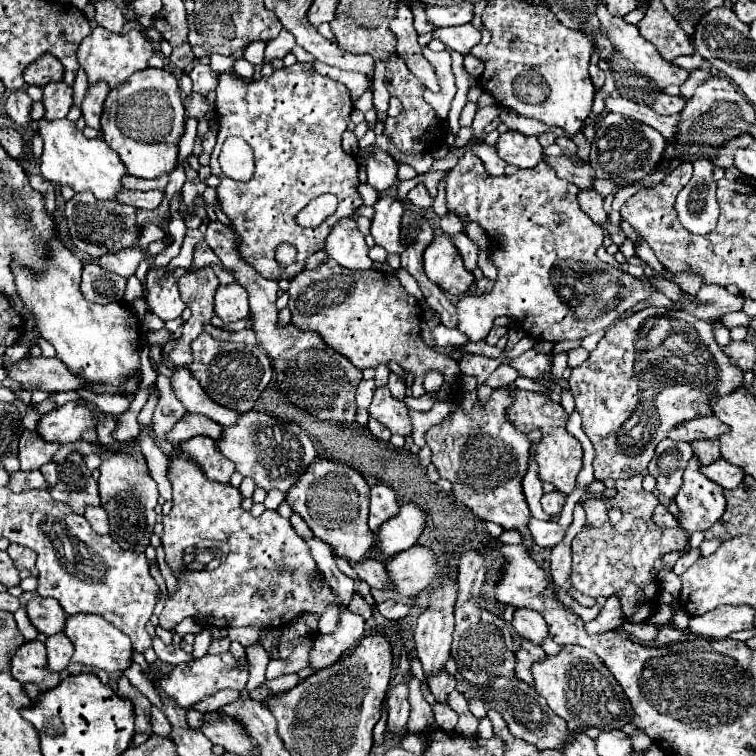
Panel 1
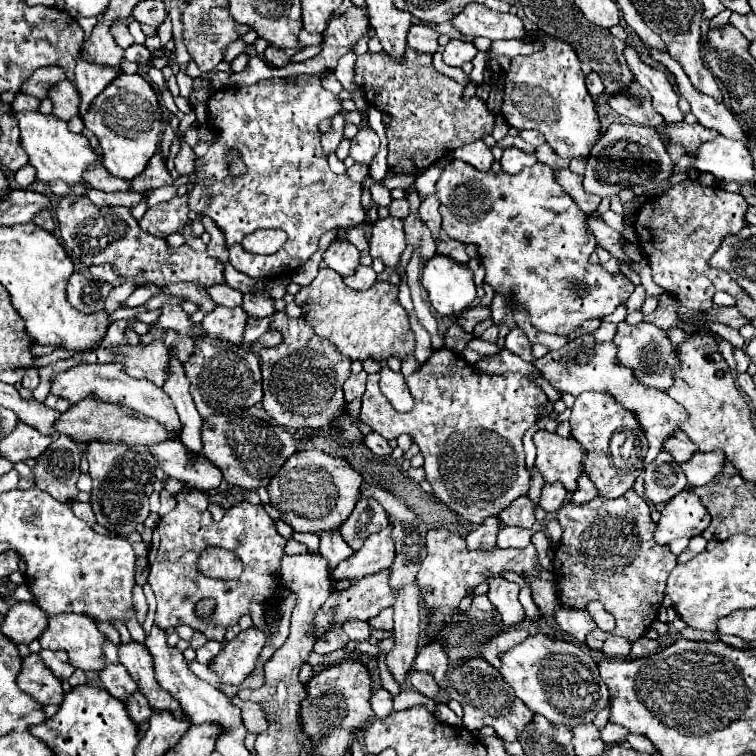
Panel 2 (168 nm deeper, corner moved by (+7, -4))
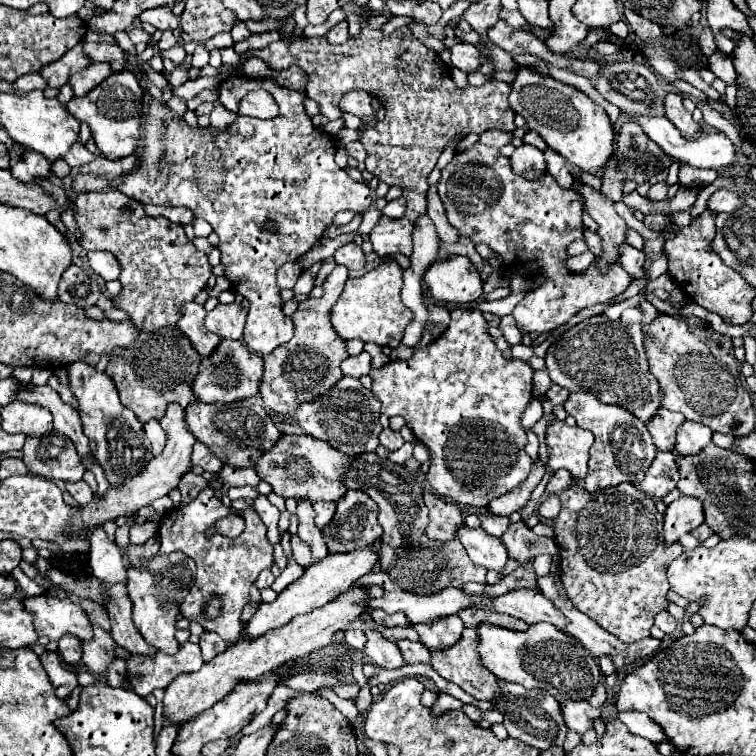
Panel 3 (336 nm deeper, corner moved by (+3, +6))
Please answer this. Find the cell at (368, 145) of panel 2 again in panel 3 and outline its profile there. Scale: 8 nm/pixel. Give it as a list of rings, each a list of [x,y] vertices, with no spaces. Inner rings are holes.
[[[348,91],[348,93],[340,99],[338,107],[340,107],[340,109],[344,107],[344,111],[354,113],[354,115],[358,115],[358,117],[370,117],[370,115],[376,113],[376,111],[370,107],[370,101],[372,101],[372,97],[370,97],[368,93],[364,93],[364,91]]]

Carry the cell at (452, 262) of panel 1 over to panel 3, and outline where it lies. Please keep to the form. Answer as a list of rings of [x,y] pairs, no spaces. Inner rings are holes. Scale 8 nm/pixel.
[[[454,255],[424,273],[424,283],[436,303],[468,305],[482,297],[482,279],[468,257]]]

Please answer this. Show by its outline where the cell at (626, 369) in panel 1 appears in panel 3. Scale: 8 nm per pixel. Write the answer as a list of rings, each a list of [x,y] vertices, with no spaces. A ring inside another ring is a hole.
[[[570,393],[564,409],[568,415],[576,419],[578,427],[584,427],[594,433],[596,441],[590,449],[590,461],[588,461],[588,473],[584,477],[584,489],[594,493],[598,489],[618,485],[618,483],[632,483],[640,485],[644,479],[646,469],[656,457],[656,445],[652,443],[652,437],[642,421],[636,421],[632,413],[626,409],[620,409],[618,405],[604,405],[598,403],[598,399],[592,393]]]

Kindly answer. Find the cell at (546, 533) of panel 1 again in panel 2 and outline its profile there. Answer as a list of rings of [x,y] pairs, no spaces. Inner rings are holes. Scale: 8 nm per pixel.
[[[502,527],[498,531],[498,547],[502,547],[502,549],[508,549],[508,547],[524,549],[524,545],[528,545],[530,539],[532,539],[532,529]]]

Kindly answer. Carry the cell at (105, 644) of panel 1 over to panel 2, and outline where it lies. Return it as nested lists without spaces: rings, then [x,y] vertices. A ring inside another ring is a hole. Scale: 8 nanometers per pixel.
[[[54,615],[48,619],[48,629],[44,631],[44,635],[40,635],[40,645],[44,649],[50,651],[66,651],[70,657],[70,663],[74,669],[80,669],[84,673],[100,673],[106,667],[104,661],[104,643],[106,643],[106,635],[102,631],[98,631],[96,623],[92,619],[88,619],[86,615]]]

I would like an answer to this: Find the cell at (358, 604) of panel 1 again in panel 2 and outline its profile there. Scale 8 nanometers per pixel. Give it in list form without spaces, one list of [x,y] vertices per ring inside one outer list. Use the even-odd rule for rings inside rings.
[[[348,619],[348,623],[344,623],[342,629],[352,641],[366,641],[370,637],[368,623],[360,621],[360,619]]]

